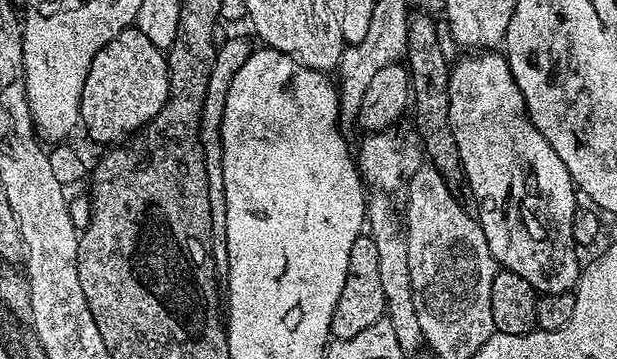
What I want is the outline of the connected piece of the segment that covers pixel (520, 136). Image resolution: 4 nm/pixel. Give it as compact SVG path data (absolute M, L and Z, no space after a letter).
M482 50L477 54L463 56L466 57L459 64L455 63L450 69L448 110L450 111L452 134L456 138L456 150L460 150L460 162L464 166L466 188L468 193L470 192L471 198L474 199L475 206L478 207L476 219L478 225L484 230L484 238L488 238L488 250L492 250L492 258L497 262L499 269L512 274L520 274L520 278L525 278L533 286L535 292L547 296L570 292L577 285L580 275L580 263L578 264L580 249L572 238L572 218L576 207L576 201L574 201L576 189L574 180L568 174L568 166L564 166L564 162L560 162L560 154L556 154L556 150L552 150L552 146L548 146L548 138L544 138L544 134L540 134L540 130L536 130L536 126L526 115L526 103L505 55L498 50Z

